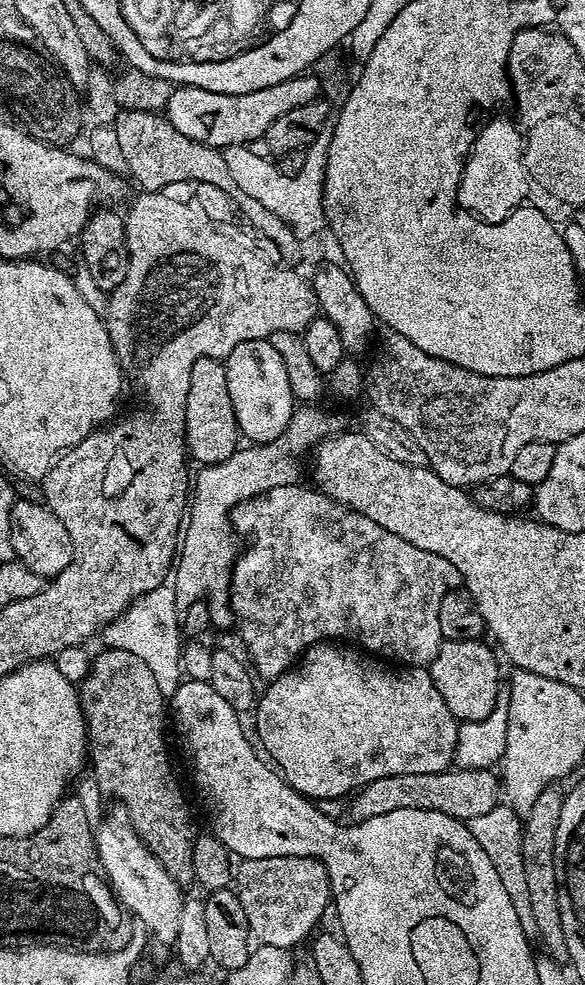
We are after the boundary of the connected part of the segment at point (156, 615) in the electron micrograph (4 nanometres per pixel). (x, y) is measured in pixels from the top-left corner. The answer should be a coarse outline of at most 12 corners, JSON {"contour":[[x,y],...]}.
{"contour":[[168,572],[125,608],[117,647],[134,654],[171,699],[182,682],[183,627]]}

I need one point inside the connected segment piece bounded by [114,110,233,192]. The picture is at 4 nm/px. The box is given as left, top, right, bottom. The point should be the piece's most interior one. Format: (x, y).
(156, 156)

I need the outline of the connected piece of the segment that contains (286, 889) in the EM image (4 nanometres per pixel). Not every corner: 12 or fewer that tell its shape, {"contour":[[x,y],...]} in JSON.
{"contour":[[242,860],[253,947],[293,949],[332,896],[325,865]]}

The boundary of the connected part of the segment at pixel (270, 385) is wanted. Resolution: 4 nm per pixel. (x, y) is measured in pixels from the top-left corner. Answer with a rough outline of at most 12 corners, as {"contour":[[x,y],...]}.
{"contour":[[271,339],[244,340],[224,364],[239,435],[288,429],[286,366]]}

